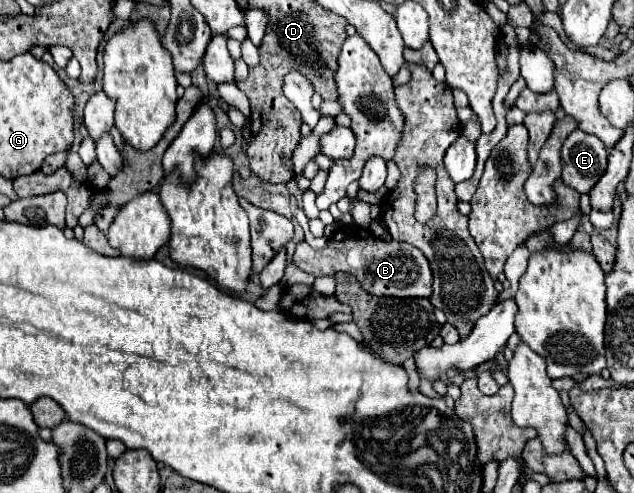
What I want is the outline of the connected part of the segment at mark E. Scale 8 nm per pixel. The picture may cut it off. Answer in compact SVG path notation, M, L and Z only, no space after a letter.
M573 131L567 135L561 147L563 175L561 179L577 193L589 193L607 167L607 149L599 143L599 137L585 131Z

